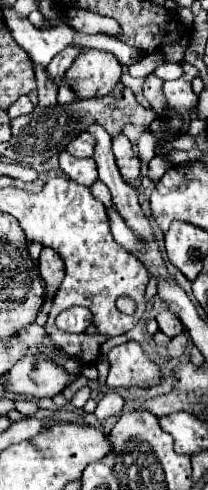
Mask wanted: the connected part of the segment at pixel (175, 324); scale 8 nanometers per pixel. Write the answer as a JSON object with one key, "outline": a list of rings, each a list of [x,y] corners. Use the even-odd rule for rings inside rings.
{"outline":[[[162,311],[162,313],[156,317],[156,321],[158,321],[158,325],[160,325],[160,331],[162,331],[164,335],[168,335],[168,337],[176,337],[176,335],[184,333],[184,327],[182,327],[180,319],[178,319],[174,313],[170,313],[170,311]]]}

